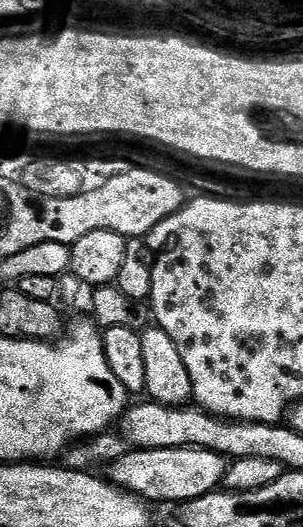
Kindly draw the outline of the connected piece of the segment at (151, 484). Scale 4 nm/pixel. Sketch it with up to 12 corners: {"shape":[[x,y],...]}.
{"shape":[[201,447],[130,449],[111,482],[149,504],[217,490],[229,460]]}

